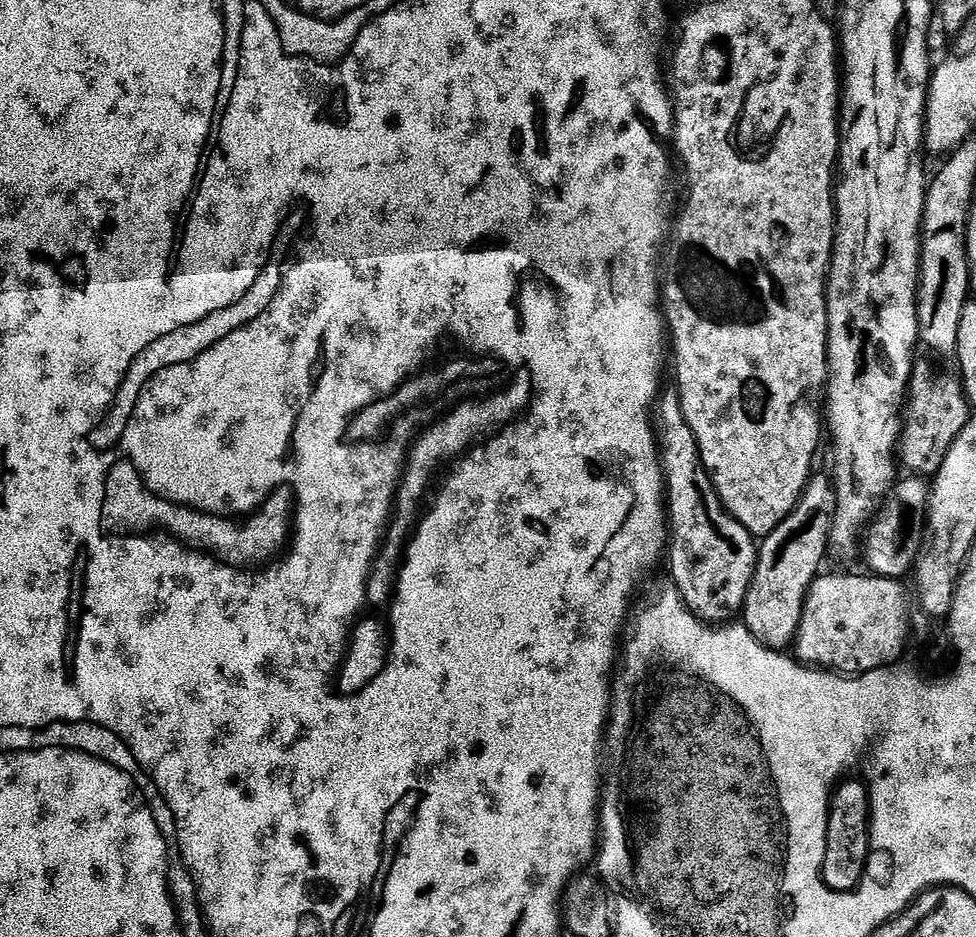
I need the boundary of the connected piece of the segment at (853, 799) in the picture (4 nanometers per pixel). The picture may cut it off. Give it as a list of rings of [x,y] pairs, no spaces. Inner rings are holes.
[[[866,774],[851,776],[828,780],[828,792],[824,792],[824,852],[836,860],[836,880],[832,883],[836,896],[856,896],[864,888],[868,864],[872,864],[872,844],[876,844],[876,780]]]

